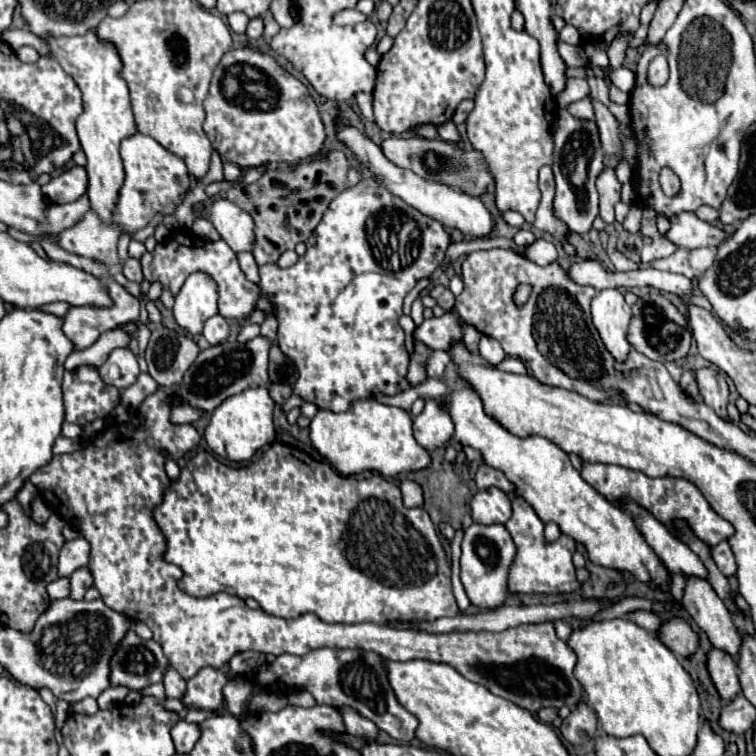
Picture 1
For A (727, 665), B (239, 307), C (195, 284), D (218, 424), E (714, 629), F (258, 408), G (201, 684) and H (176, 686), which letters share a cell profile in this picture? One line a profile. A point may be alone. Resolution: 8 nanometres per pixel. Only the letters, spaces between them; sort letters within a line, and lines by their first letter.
A
B
C
D F
E
G
H

